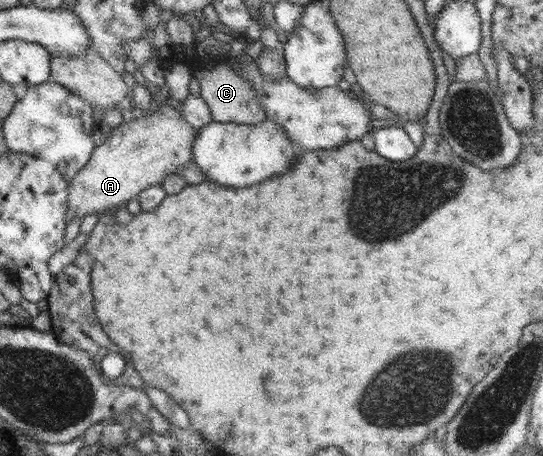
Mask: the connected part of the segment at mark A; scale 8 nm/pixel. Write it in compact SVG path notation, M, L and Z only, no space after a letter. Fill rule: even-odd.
M158 105L151 114L138 114L132 120L123 122L114 130L107 130L100 145L92 150L91 158L78 173L71 177L68 188L68 204L66 204L67 223L74 217L101 215L112 207L124 206L130 199L140 196L147 187L158 186L169 175L176 174L183 165L193 163L193 143L196 130L183 118L180 111L170 105Z

